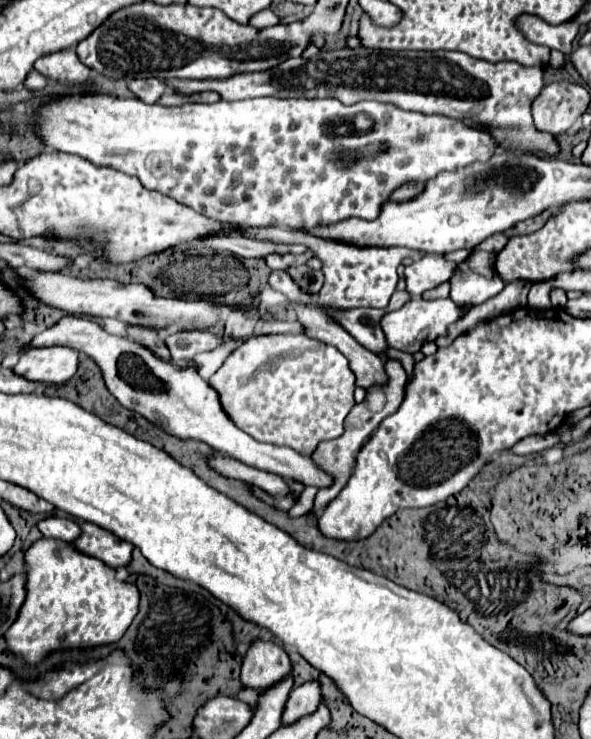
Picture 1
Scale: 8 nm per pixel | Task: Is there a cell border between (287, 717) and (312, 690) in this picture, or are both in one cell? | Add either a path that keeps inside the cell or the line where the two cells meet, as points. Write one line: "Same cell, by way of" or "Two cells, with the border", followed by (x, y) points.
Same cell, by way of (295, 711)

